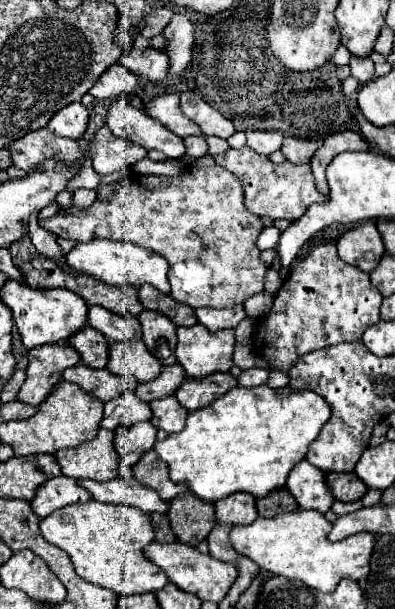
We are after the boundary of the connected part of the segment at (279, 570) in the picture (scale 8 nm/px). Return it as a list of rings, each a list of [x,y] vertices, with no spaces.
[[[293,511],[283,513],[273,519],[255,519],[251,525],[235,525],[229,533],[229,541],[237,553],[253,559],[261,569],[283,575],[289,579],[299,579],[305,585],[319,591],[335,591],[341,579],[361,581],[367,577],[367,561],[373,549],[373,535],[357,533],[339,543],[327,541],[331,523],[319,511]]]

